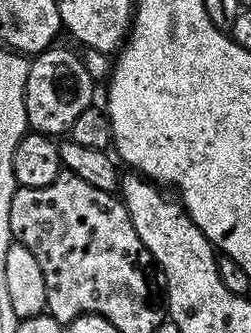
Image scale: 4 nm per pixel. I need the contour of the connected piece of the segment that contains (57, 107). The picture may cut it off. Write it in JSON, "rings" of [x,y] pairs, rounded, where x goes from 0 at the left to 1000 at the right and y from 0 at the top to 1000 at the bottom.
{"rings":[[[243,132],[211,135],[112,189],[96,309],[116,393],[195,408],[267,405],[295,360],[371,315],[367,261],[375,243],[343,216],[327,171]]]}

